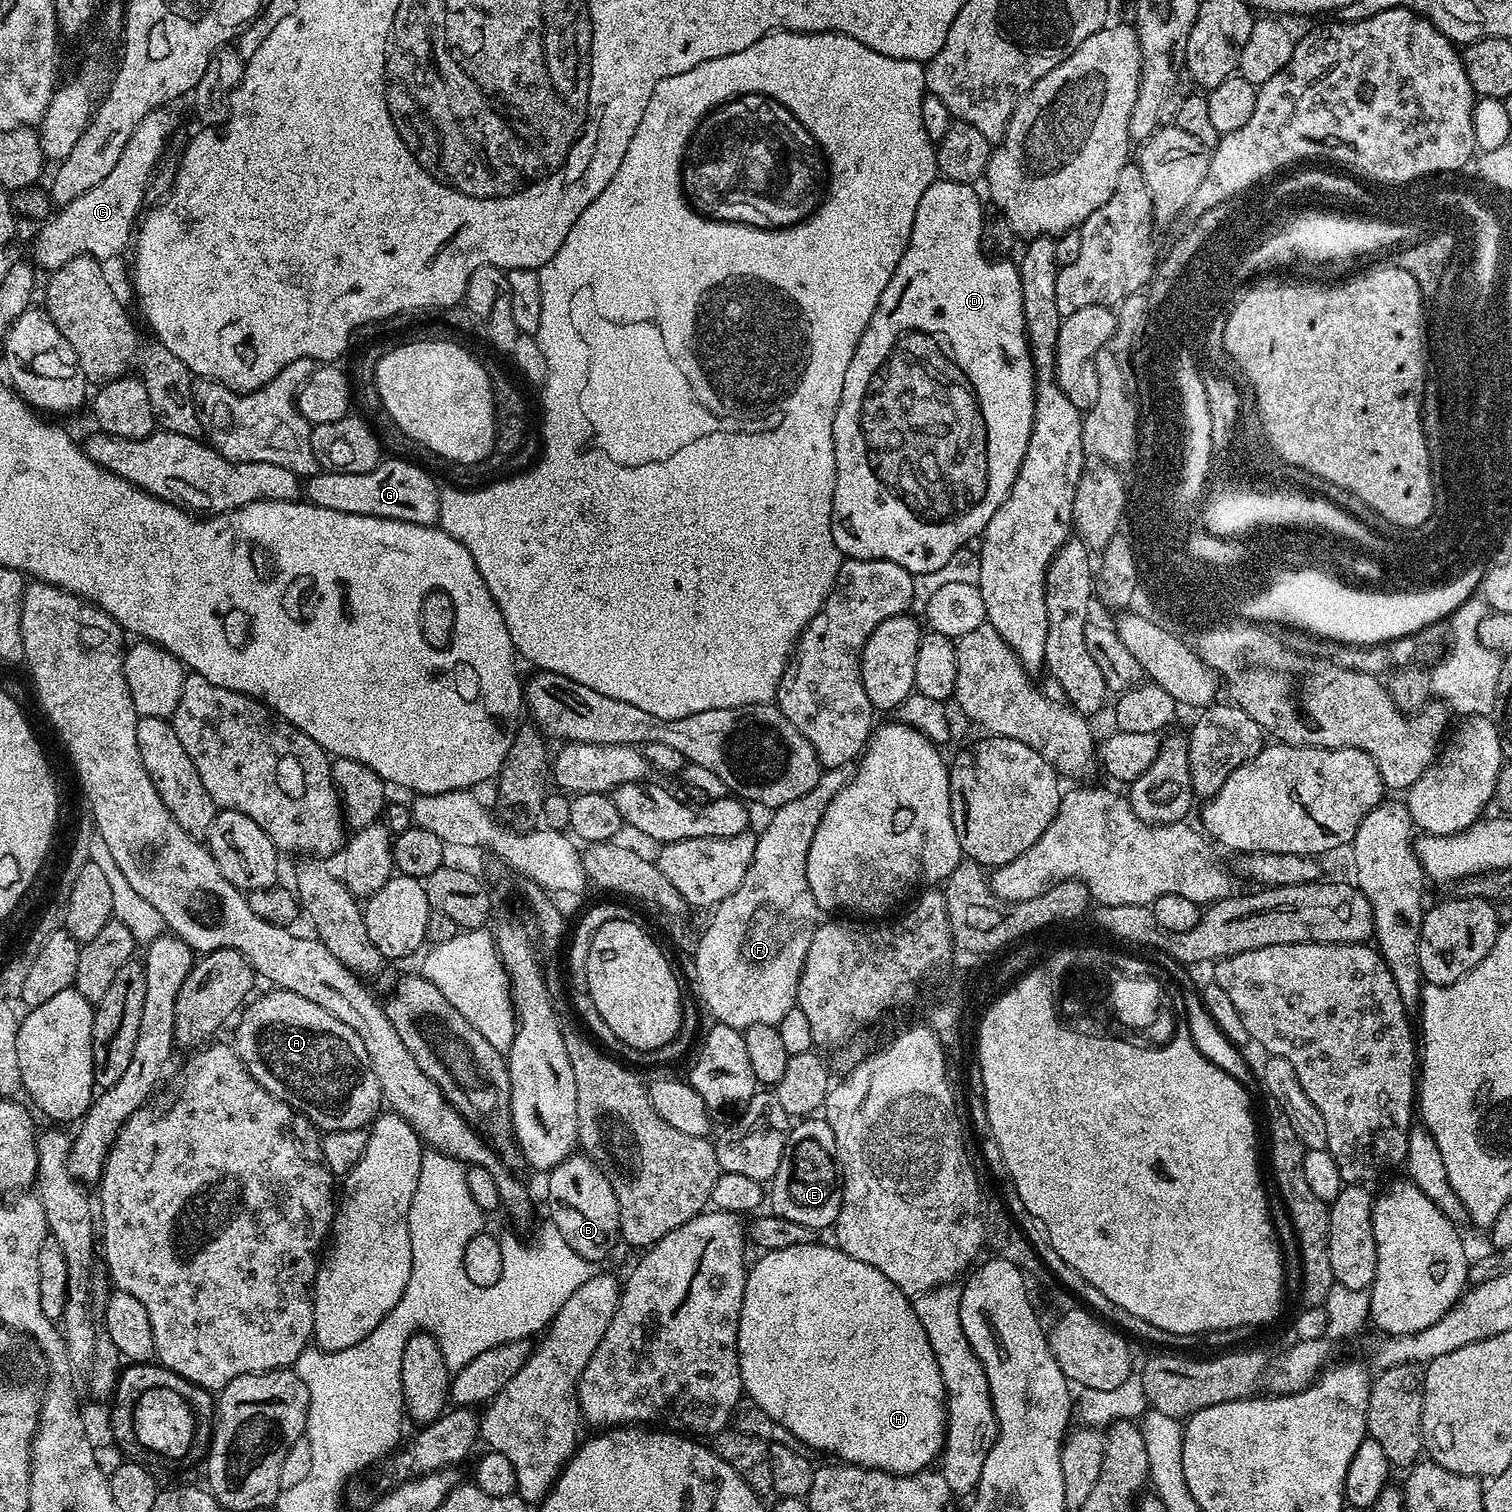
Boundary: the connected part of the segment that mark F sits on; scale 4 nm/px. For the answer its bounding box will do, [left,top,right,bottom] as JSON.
[694,768,849,1030]

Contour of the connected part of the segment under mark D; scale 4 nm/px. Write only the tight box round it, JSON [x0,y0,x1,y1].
[832,178,1036,575]

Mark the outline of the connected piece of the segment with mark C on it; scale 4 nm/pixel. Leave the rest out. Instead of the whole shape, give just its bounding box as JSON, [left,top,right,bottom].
[31,107,172,270]

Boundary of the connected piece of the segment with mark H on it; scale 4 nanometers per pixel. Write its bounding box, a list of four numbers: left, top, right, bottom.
[738,1243,946,1476]

